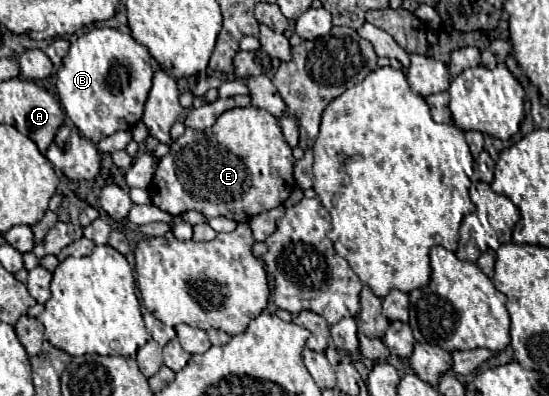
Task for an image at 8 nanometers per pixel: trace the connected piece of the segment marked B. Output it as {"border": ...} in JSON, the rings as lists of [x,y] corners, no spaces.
{"border":[[[112,27],[90,29],[80,35],[58,71],[58,95],[66,115],[92,143],[114,135],[116,131],[130,131],[142,117],[148,91],[152,87],[152,57],[148,49]]]}

